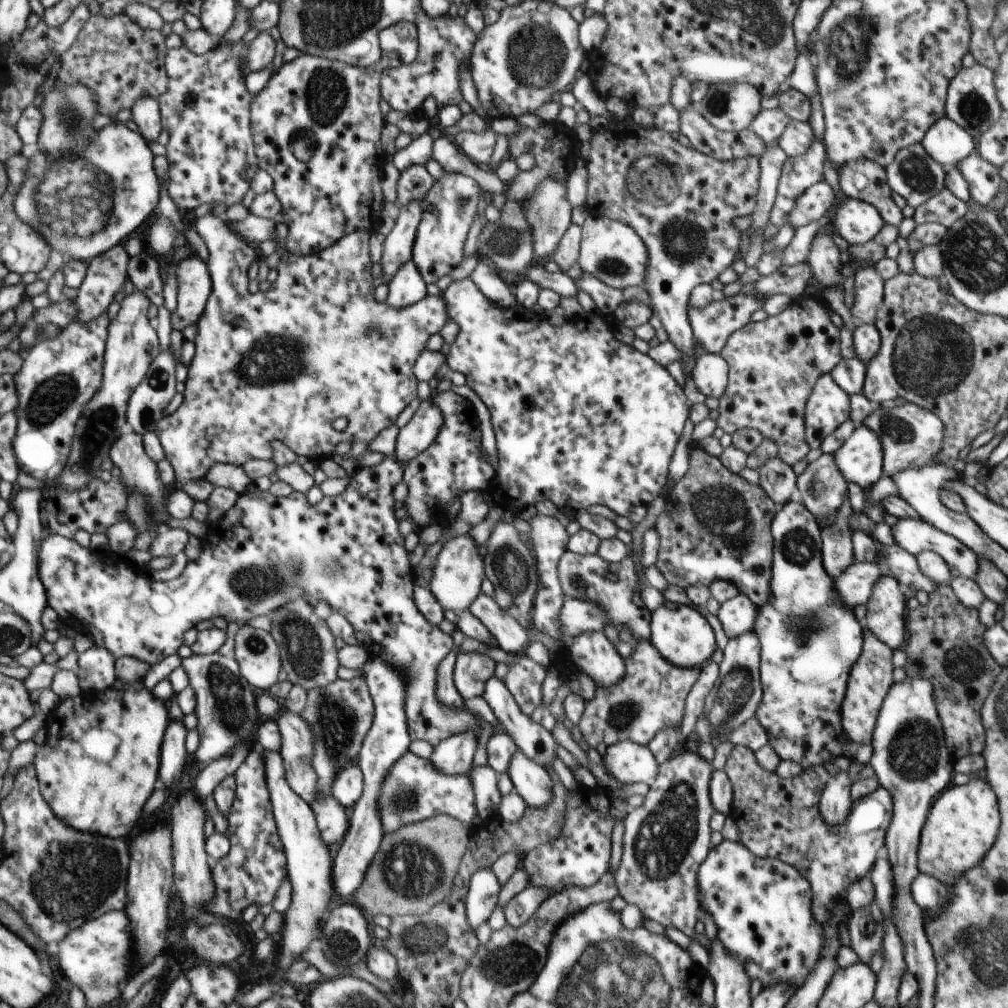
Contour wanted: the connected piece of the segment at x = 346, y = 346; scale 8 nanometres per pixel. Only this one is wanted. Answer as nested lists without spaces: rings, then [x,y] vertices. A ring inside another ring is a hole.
[[[208,214],[196,218],[195,225],[192,227],[200,234],[209,250],[208,269],[213,279],[213,292],[197,322],[198,332],[195,338],[196,352],[188,365],[188,376],[185,381],[184,399],[176,412],[166,415],[158,422],[155,433],[162,445],[165,458],[170,462],[175,472],[176,486],[180,487],[188,481],[204,479],[206,473],[216,463],[230,463],[233,465],[244,466],[250,459],[270,460],[273,457],[273,450],[270,447],[272,440],[280,440],[297,456],[306,456],[314,463],[321,462],[323,459],[331,458],[334,448],[338,442],[349,440],[350,442],[363,440],[367,444],[372,442],[385,428],[395,424],[398,414],[417,397],[418,380],[413,368],[418,356],[427,348],[430,336],[439,333],[442,327],[450,320],[447,311],[447,304],[442,293],[426,295],[420,302],[404,307],[393,309],[385,302],[378,303],[374,299],[375,287],[372,285],[372,259],[370,258],[369,240],[371,233],[368,231],[352,231],[349,235],[343,236],[331,247],[321,250],[318,254],[311,255],[288,255],[281,256],[277,272],[278,277],[268,289],[268,291],[258,291],[256,294],[248,292],[248,268],[256,260],[256,245],[247,241],[239,235],[226,220]],[[336,418],[346,418],[347,426],[342,431],[334,429],[332,422]]]

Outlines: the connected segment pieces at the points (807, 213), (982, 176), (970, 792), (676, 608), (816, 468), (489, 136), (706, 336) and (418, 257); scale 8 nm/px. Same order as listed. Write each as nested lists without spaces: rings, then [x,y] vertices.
[[[825,180],[807,188],[797,199],[796,206],[788,215],[788,223],[795,230],[802,225],[818,220],[834,204],[835,192]]]
[[[977,152],[970,154],[957,165],[968,183],[971,198],[978,204],[987,206],[1000,190],[1002,177],[999,167],[986,162]]]
[[[970,779],[967,784],[956,786],[951,784],[943,790],[930,807],[926,822],[921,830],[921,839],[917,852],[917,867],[920,873],[933,876],[941,883],[954,884],[962,878],[968,869],[978,866],[986,853],[992,848],[999,833],[1001,816],[999,813],[998,797],[988,781]]]
[[[665,601],[651,612],[651,637],[649,640],[656,650],[674,666],[683,669],[702,667],[711,660],[716,647],[716,637],[706,617],[689,606]]]
[[[823,453],[817,460],[810,463],[802,474],[797,475],[797,488],[804,499],[805,507],[818,520],[839,510],[840,505],[845,502],[848,482],[841,475],[835,456],[832,453]]]
[[[492,129],[478,134],[472,131],[460,131],[455,135],[454,143],[472,161],[478,164],[489,164],[498,134]]]
[[[737,293],[734,296],[721,296],[716,301],[712,301],[704,308],[696,308],[689,304],[687,315],[698,342],[706,353],[721,354],[728,337],[737,330],[740,330],[745,324],[751,321],[753,314],[762,309],[766,298],[760,295]]]
[[[445,172],[424,198],[424,212],[417,228],[411,259],[426,284],[435,283],[442,276],[450,274],[465,258],[464,242],[478,213],[481,195],[483,192],[480,185],[473,178],[460,173]]]

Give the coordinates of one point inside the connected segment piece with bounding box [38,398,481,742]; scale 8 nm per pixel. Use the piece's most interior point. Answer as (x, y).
(266, 551)

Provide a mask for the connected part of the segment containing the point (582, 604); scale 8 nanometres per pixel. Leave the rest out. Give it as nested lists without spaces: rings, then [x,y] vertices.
[[[566,598],[559,618],[561,633],[568,641],[585,632],[603,631],[605,610],[595,602]]]

